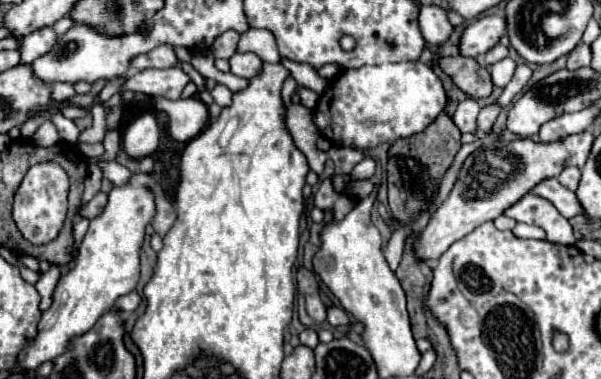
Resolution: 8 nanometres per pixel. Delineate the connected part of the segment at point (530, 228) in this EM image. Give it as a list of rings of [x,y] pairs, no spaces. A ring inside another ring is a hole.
[[[518,223],[518,225],[512,229],[512,233],[514,233],[516,237],[522,237],[522,239],[546,239],[546,233],[544,233],[540,227],[536,227],[536,225],[526,225],[526,223]]]

